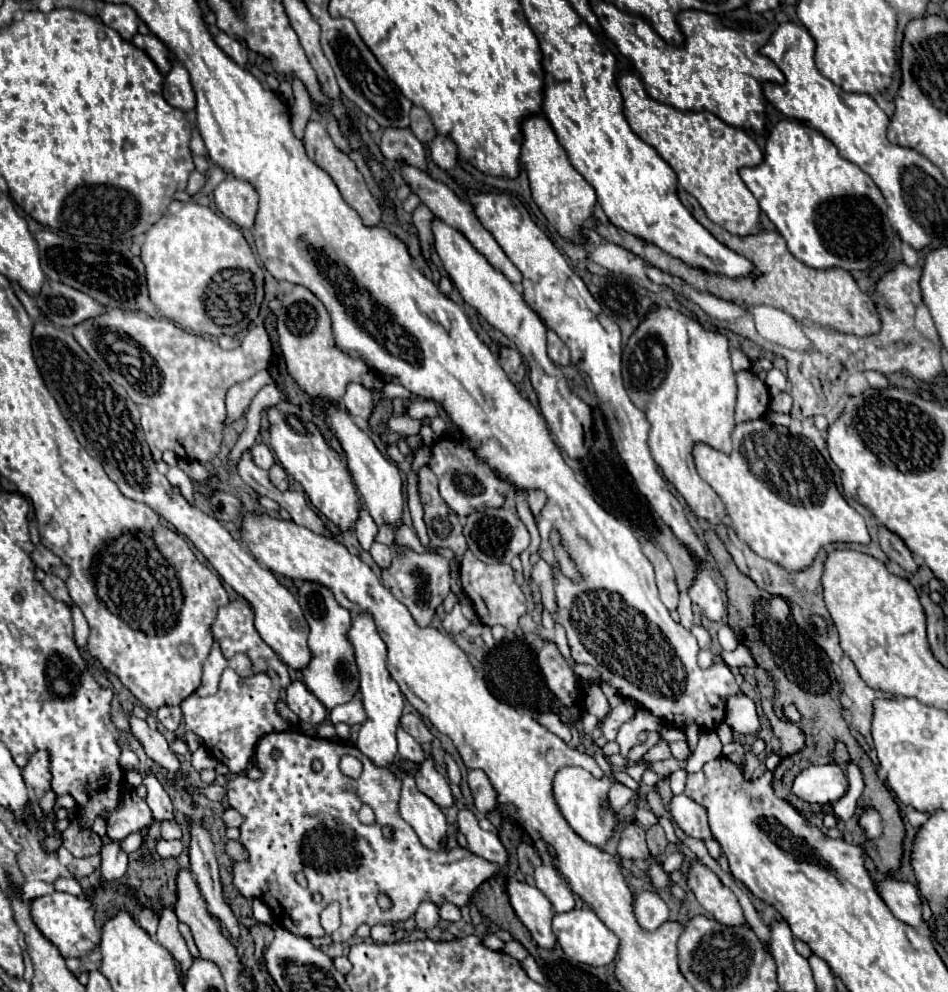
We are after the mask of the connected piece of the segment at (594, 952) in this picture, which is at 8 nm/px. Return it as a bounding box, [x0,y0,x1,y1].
[552,909,618,967]

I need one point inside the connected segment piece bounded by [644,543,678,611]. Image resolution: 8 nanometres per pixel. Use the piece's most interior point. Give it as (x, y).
(665, 576)

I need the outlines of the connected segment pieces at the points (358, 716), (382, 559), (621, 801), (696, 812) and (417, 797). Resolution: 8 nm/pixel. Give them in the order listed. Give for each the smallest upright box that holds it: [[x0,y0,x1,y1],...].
[[330,697,366,725],[370,541,394,569],[608,783,632,811],[670,795,712,839],[400,775,448,849]]

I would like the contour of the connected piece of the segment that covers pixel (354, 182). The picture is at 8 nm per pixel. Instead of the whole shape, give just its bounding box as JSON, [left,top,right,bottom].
[304,121,382,227]

